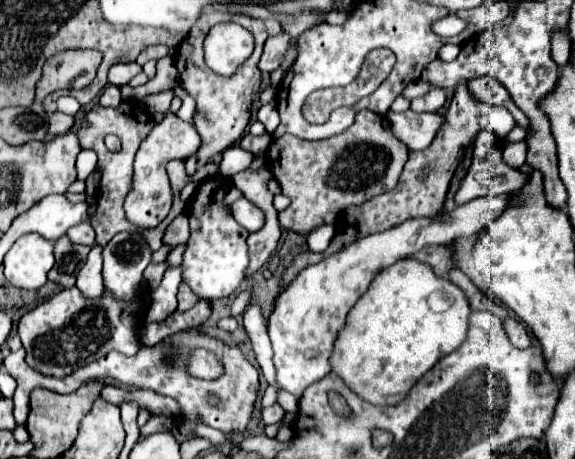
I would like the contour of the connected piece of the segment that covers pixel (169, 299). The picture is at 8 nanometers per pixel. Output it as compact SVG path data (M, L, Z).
M180 266L164 274L160 286L150 294L146 304L146 320L160 322L176 310L176 294L180 286Z

